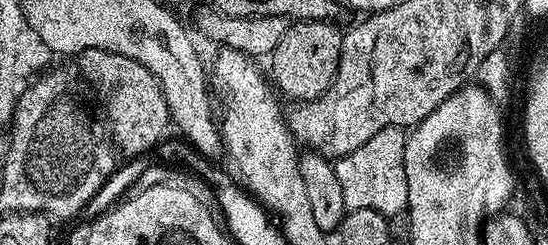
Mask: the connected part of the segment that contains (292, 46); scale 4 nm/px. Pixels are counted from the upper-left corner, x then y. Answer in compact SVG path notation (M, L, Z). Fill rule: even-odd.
M299 20L287 27L284 38L276 42L276 50L268 57L273 87L283 97L291 96L294 102L319 100L330 89L334 75L338 72L342 49L343 29L338 26L329 20Z

